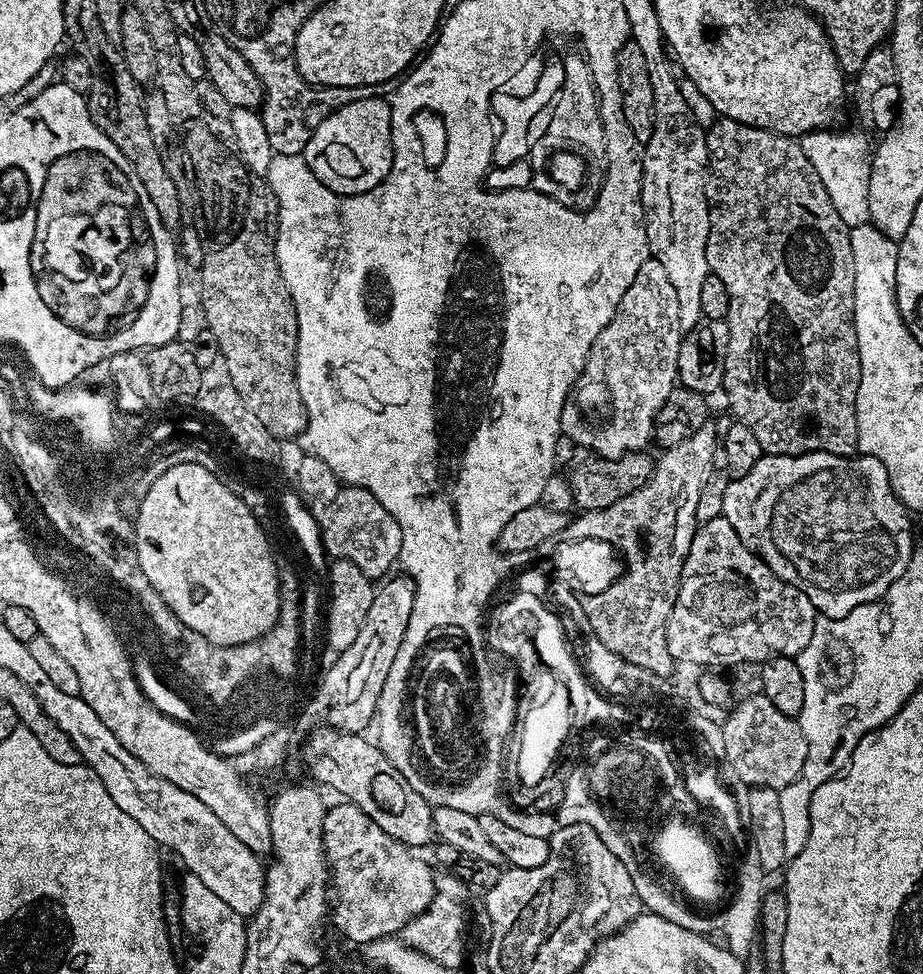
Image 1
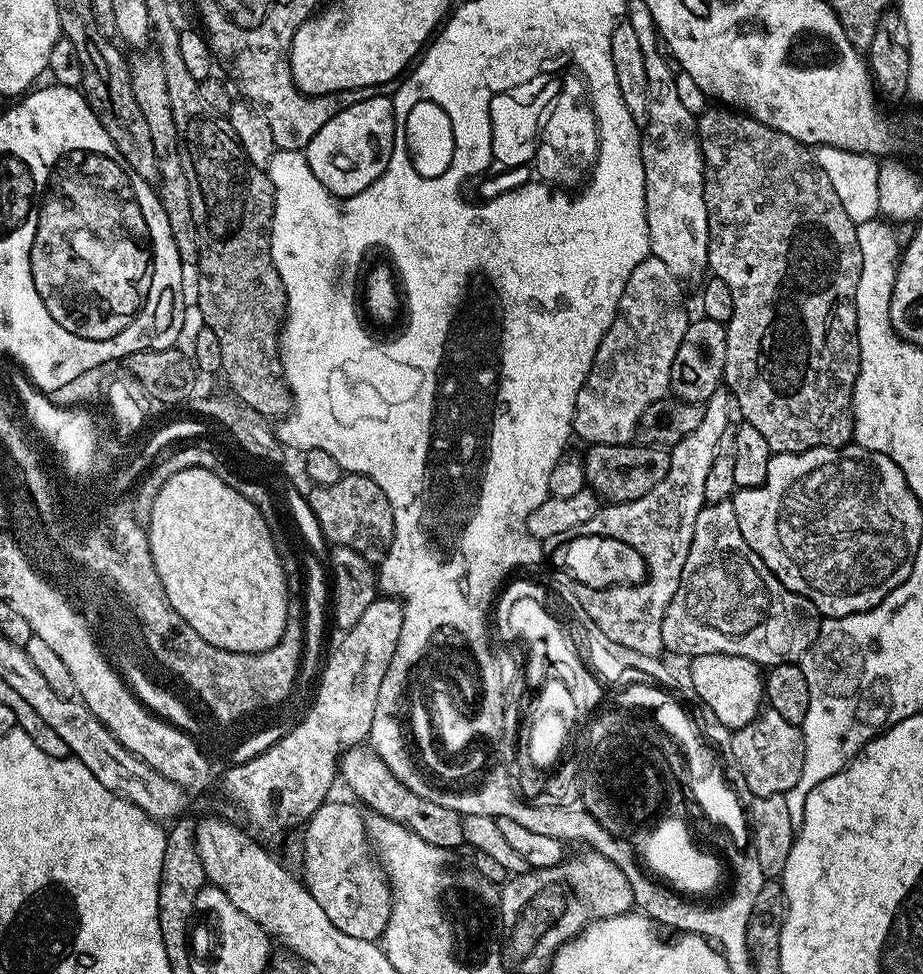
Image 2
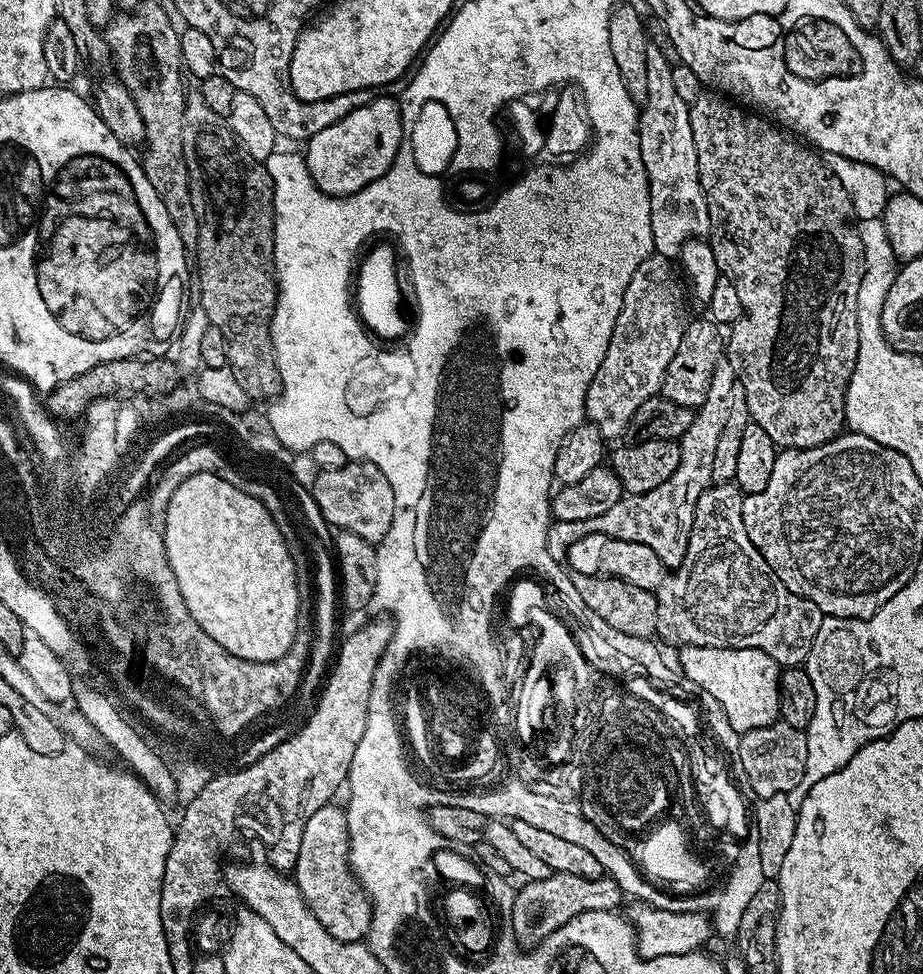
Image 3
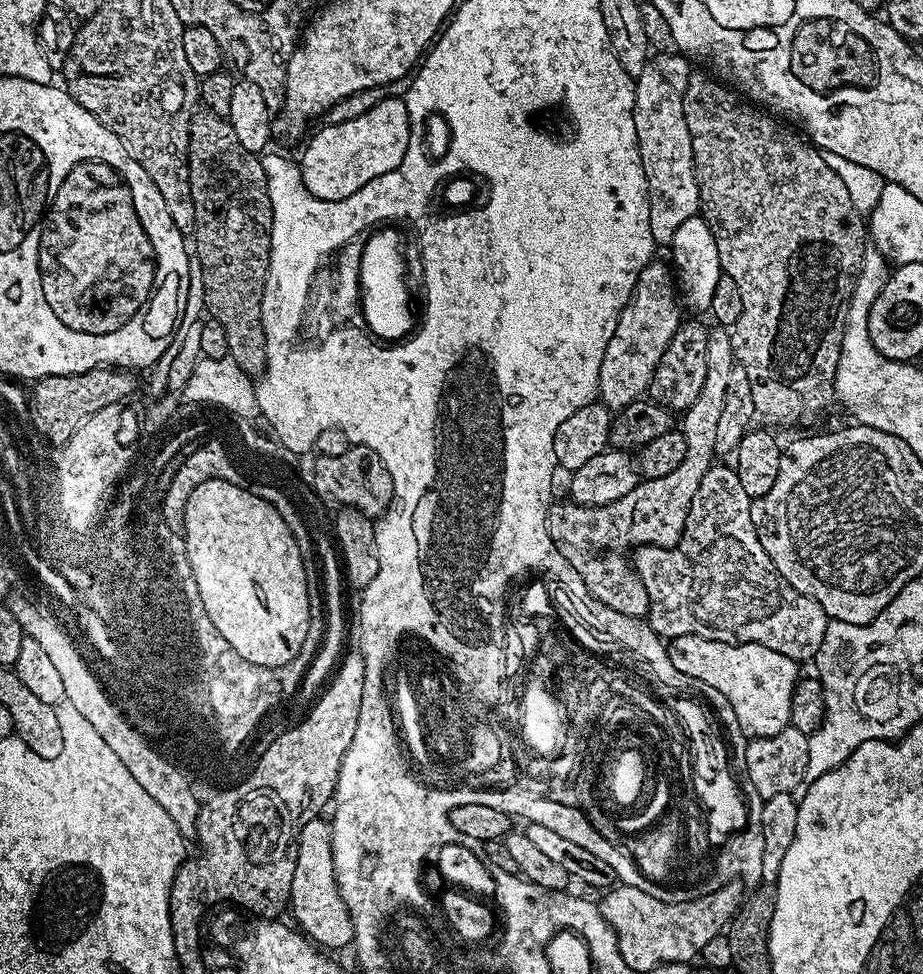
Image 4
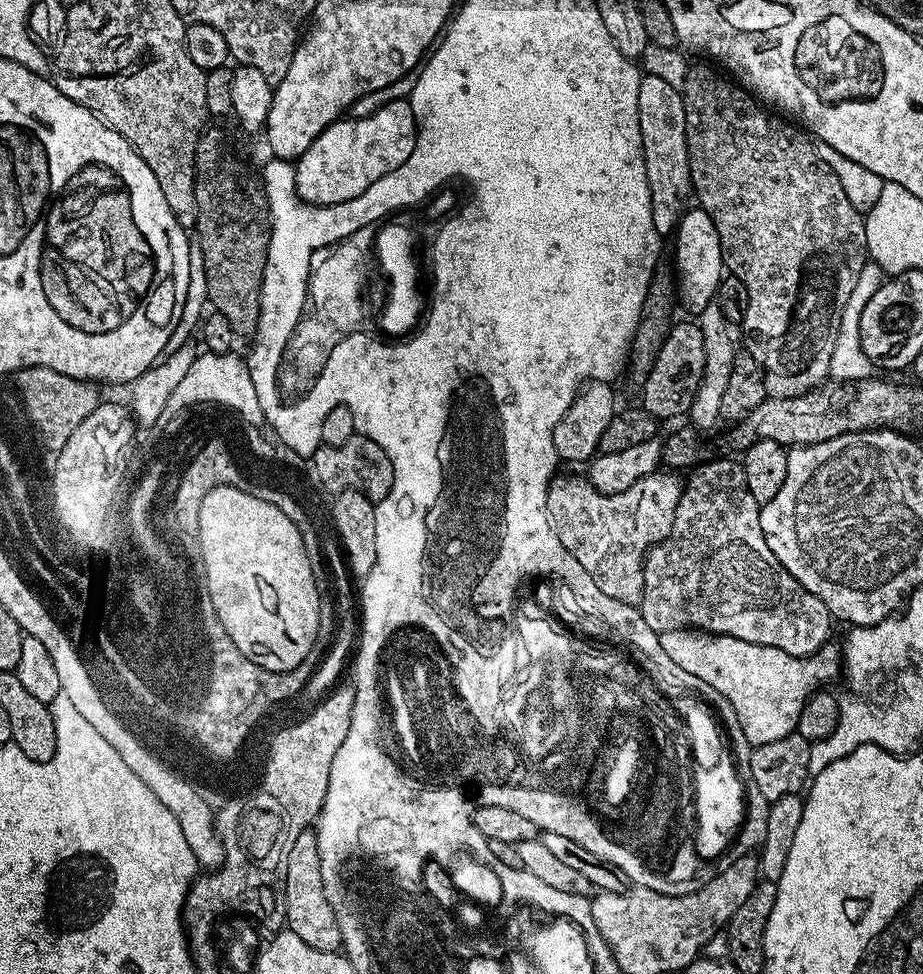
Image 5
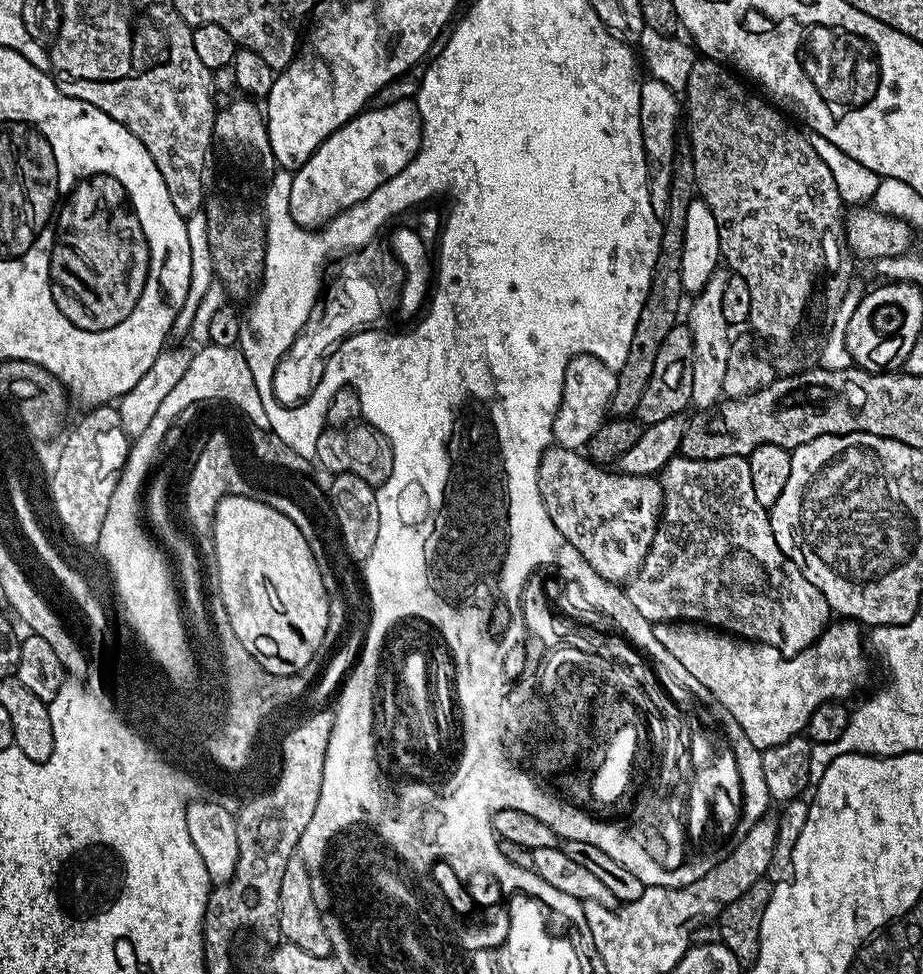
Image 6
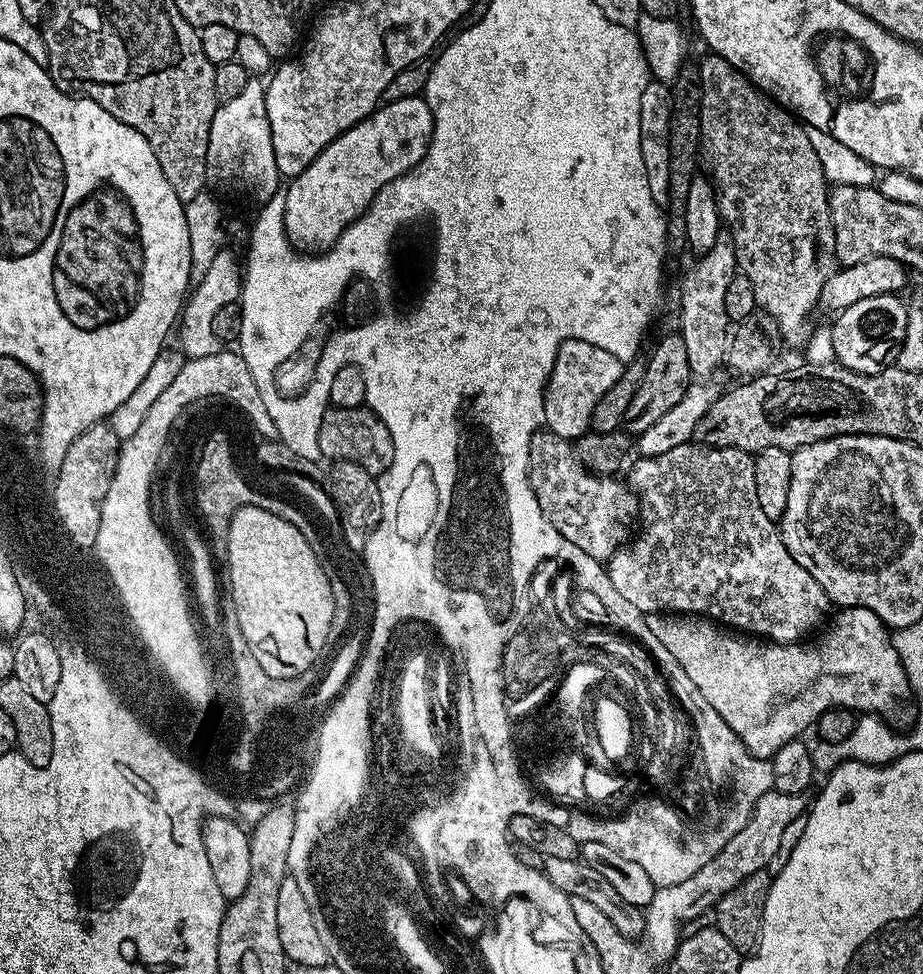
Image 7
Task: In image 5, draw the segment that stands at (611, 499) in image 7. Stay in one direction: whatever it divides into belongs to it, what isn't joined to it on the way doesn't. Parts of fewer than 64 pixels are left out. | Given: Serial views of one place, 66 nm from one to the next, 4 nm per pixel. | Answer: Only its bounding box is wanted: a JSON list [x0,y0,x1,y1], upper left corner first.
[546,474,682,605]

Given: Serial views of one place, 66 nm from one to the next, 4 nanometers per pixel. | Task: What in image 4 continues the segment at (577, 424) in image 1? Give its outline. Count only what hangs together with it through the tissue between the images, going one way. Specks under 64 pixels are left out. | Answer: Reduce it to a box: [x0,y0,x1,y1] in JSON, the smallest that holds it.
[598,258,682,410]

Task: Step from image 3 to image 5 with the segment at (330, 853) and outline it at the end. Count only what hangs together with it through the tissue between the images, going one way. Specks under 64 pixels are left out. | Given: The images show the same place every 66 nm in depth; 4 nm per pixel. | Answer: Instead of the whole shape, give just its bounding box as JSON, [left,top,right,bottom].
[286,830,342,952]

